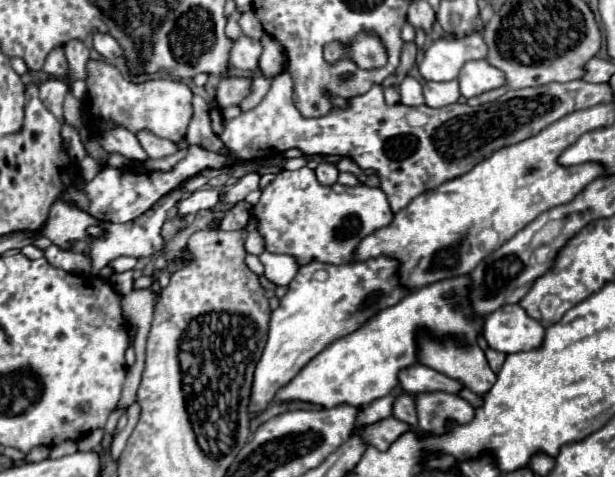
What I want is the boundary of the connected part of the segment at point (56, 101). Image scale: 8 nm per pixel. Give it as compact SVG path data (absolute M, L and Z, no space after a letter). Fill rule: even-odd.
M49 78L47 82L43 82L39 86L39 92L41 92L43 104L59 120L63 120L63 100L65 100L65 94L67 94L67 84L63 80L59 80L59 78Z

